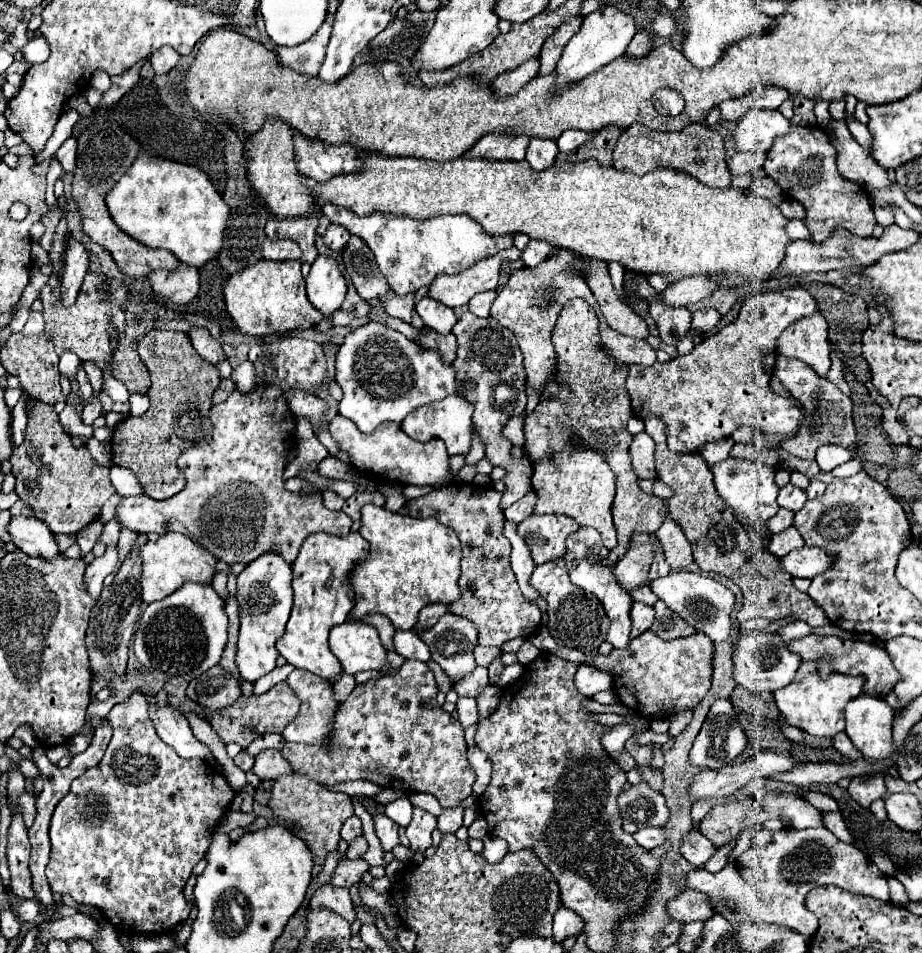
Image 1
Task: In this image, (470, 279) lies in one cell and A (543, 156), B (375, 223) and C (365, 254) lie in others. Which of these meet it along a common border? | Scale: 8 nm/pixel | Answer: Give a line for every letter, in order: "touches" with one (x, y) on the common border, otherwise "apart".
A: apart
B: touches (469, 266)
C: apart

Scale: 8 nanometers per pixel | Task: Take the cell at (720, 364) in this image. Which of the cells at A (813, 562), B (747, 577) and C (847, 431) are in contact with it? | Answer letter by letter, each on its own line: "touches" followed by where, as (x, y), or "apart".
A: apart
B: touches (666, 435)
C: touches (796, 401)

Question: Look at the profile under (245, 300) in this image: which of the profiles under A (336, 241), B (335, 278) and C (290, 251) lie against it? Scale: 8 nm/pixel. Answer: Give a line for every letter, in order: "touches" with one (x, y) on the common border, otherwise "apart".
A: apart
B: touches (311, 302)
C: touches (281, 260)

